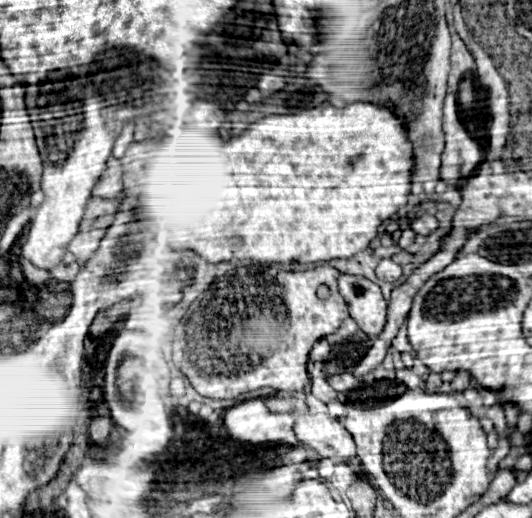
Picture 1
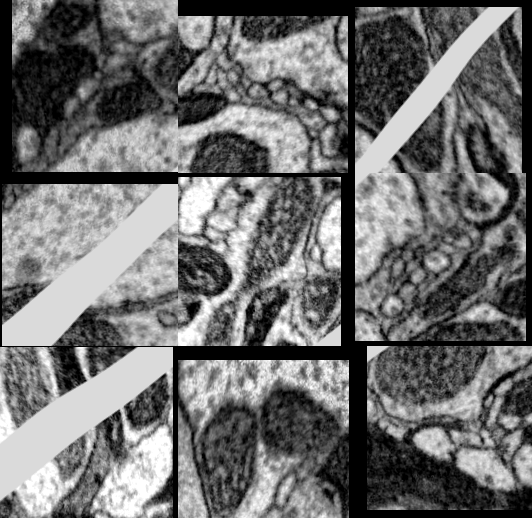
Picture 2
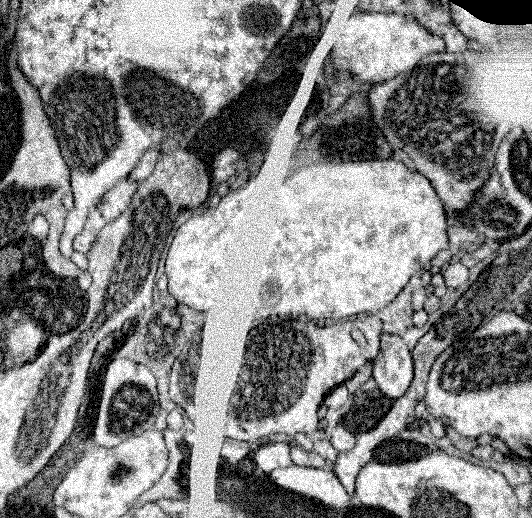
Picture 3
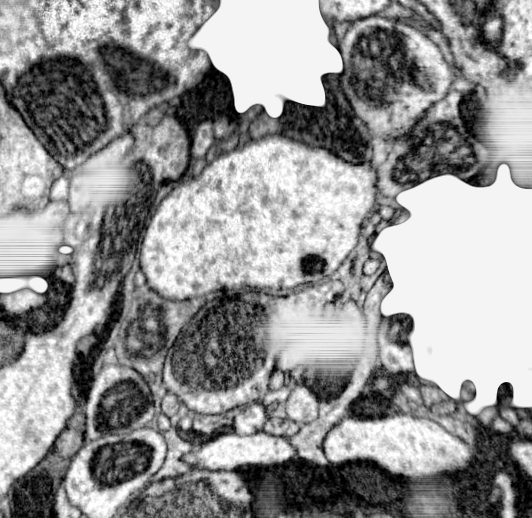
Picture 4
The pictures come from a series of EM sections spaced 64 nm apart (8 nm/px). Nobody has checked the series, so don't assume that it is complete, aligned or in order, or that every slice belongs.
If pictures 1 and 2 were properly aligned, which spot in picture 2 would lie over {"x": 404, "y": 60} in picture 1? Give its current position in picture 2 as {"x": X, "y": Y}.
{"x": 390, "y": 79}

